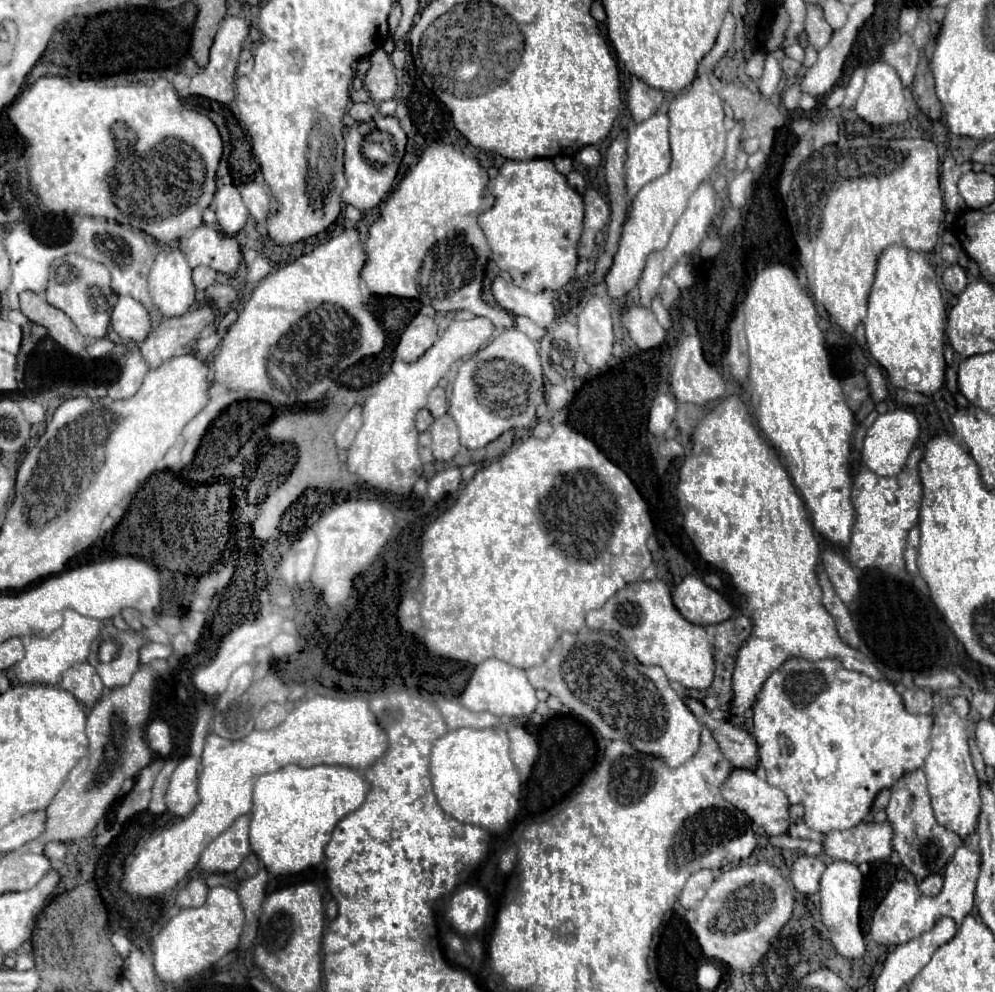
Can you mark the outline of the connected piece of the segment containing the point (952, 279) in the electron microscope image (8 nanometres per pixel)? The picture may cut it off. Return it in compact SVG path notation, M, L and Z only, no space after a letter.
M951 265L949 269L945 269L943 273L943 287L953 293L953 295L961 295L965 291L965 287L969 285L965 271L959 265Z

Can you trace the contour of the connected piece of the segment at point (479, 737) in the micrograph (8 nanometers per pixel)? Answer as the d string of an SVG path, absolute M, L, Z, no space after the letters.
M465 727L437 739L431 751L431 781L437 803L447 815L461 823L477 825L493 835L503 833L519 809L521 779L509 755L507 731L501 727Z

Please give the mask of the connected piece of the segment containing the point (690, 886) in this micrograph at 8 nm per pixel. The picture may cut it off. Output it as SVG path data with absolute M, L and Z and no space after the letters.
M701 869L701 871L693 873L681 891L681 897L679 897L681 907L693 909L701 901L701 897L705 897L711 883L713 883L713 873L709 869Z

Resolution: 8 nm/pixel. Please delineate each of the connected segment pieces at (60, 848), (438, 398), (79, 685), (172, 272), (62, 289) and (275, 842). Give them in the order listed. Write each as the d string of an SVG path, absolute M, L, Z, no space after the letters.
M47 843L43 849L43 855L47 859L65 859L65 853L67 853L67 847L63 843Z
M437 387L429 393L429 403L427 403L427 409L431 411L433 417L441 417L447 413L447 397L445 397L445 389Z
M79 663L67 669L59 687L71 691L77 697L77 701L81 701L87 707L97 703L103 695L101 677L97 675L95 667L91 667L89 663Z
M177 247L157 253L149 273L149 293L165 317L183 315L195 303L191 267Z
M67 255L51 265L49 287L47 287L47 303L61 309L75 323L81 335L91 339L101 339L107 335L109 319L111 319L111 275L109 269L97 261L85 259L81 255Z
M287 765L273 773L267 773L257 779L253 791L253 811L251 811L251 849L263 861L271 875L289 875L299 873L307 867L315 867L325 859L325 845L331 841L331 833L335 825L349 813L357 811L371 785L359 769L343 767L343 765L317 765L309 769L301 769L297 765Z

